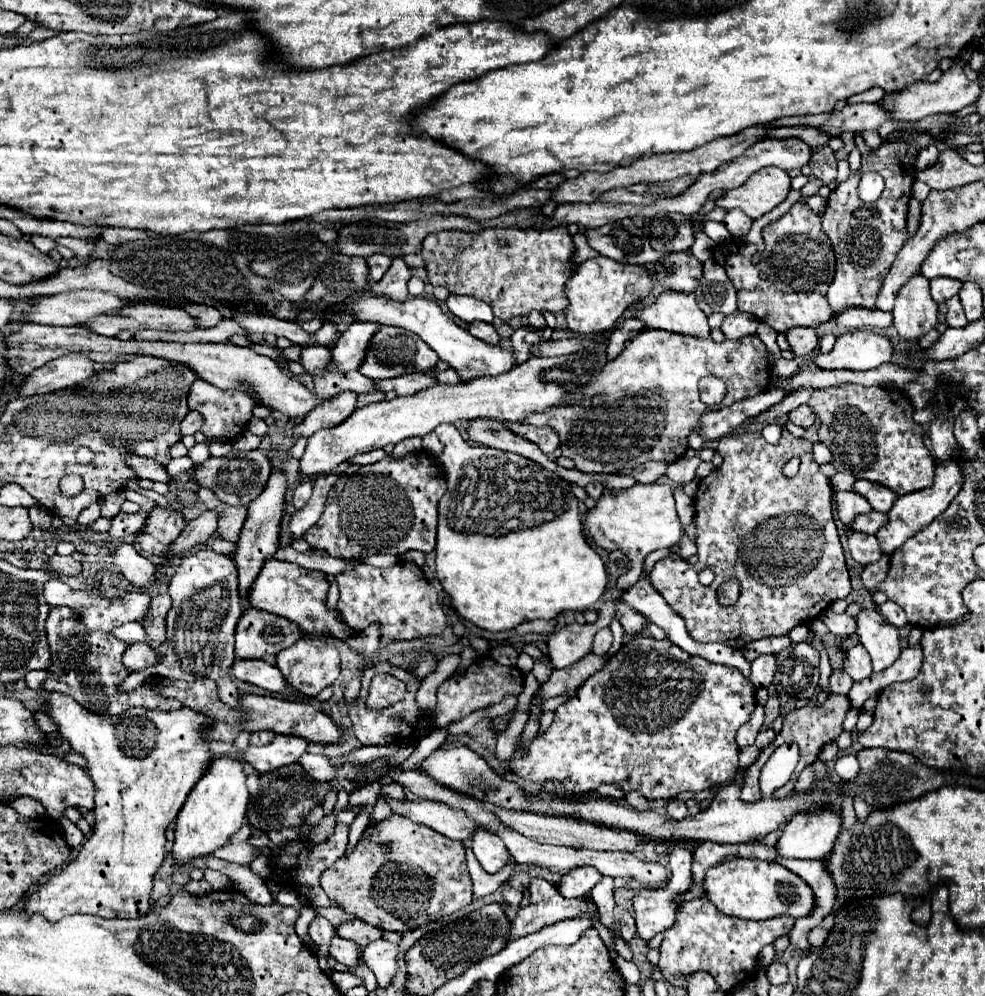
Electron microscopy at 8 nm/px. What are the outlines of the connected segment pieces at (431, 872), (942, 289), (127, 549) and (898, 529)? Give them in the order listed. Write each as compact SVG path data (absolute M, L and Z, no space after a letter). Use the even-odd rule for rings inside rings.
M391 816L383 822L369 824L355 846L353 854L339 858L327 872L321 876L321 888L335 902L335 906L371 926L381 930L405 932L415 930L423 924L439 920L457 912L459 908L471 904L473 900L473 884L467 872L465 860L465 844L457 840L449 840L423 824L413 824L403 816ZM383 844L389 844L389 852L381 852Z
M935 278L931 280L931 298L935 300L935 304L943 304L945 300L949 300L951 296L959 294L961 290L961 282L953 280L953 278Z
M119 542L117 550L113 552L113 566L129 580L129 584L137 590L145 590L153 584L157 584L157 576L155 576L155 566L145 560L141 554L135 552L135 548L131 544Z
M953 460L953 462L941 462L937 464L935 468L935 482L933 482L933 488L925 488L925 492L915 492L913 496L899 496L893 504L893 508L889 510L889 522L887 526L883 526L879 532L877 532L877 540L881 542L881 548L885 554L891 554L893 550L897 550L899 546L905 544L905 540L909 540L911 536L915 536L921 528L925 528L927 524L931 524L949 504L951 500L959 494L963 486L963 474L961 474L961 468L959 464Z

